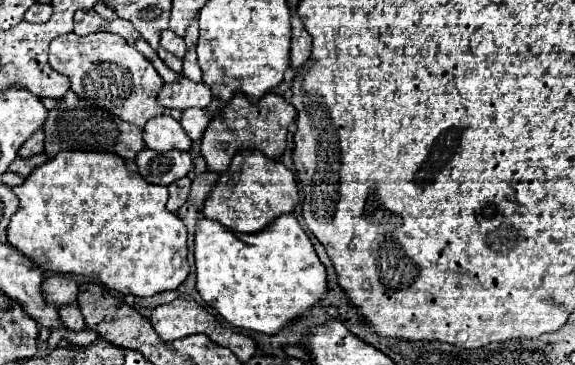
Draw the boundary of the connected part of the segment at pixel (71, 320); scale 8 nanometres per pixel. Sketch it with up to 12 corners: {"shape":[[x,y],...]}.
{"shape":[[77,302],[59,306],[63,326],[77,332],[85,320]]}

